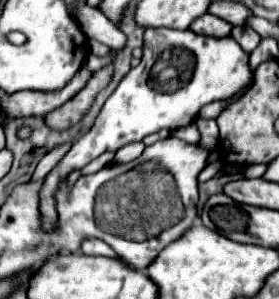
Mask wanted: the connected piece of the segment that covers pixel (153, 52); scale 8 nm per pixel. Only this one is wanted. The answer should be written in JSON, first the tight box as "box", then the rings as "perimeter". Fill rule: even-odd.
{"box":[40,29,252,229],"perimeter":[[[148,29],[144,33],[142,51],[144,55],[140,65],[130,69],[116,91],[106,99],[92,129],[82,139],[78,139],[64,155],[64,159],[48,173],[42,187],[40,205],[44,229],[54,229],[54,191],[72,169],[82,169],[104,151],[118,151],[120,147],[132,141],[142,141],[146,135],[160,129],[174,131],[190,125],[196,121],[200,107],[214,101],[226,101],[252,83],[252,71],[248,63],[250,55],[232,39],[232,35],[206,37],[196,35],[190,29]],[[188,53],[192,55],[192,59],[186,59]],[[178,55],[182,57],[178,59]]]}

